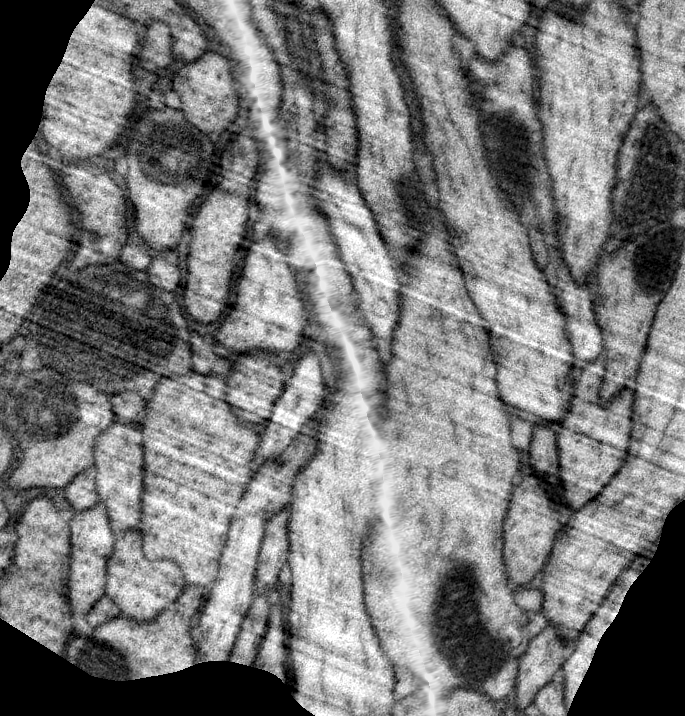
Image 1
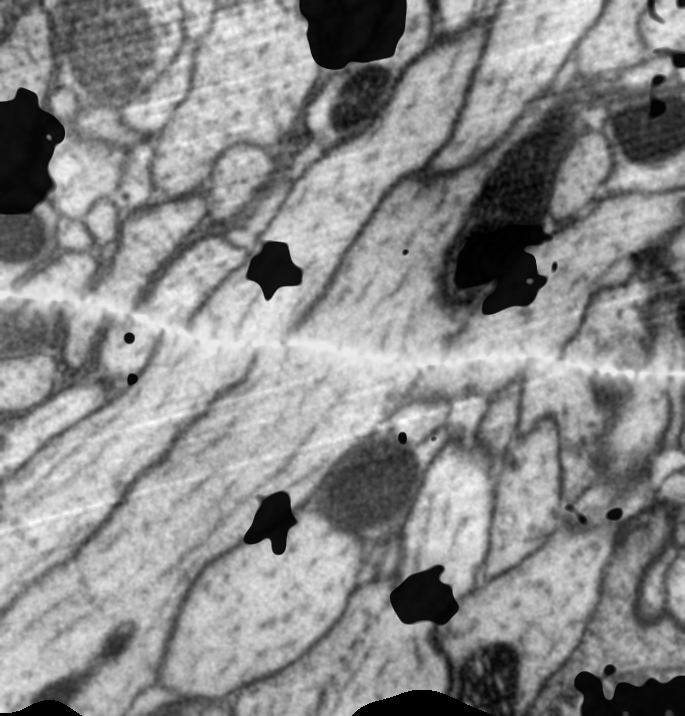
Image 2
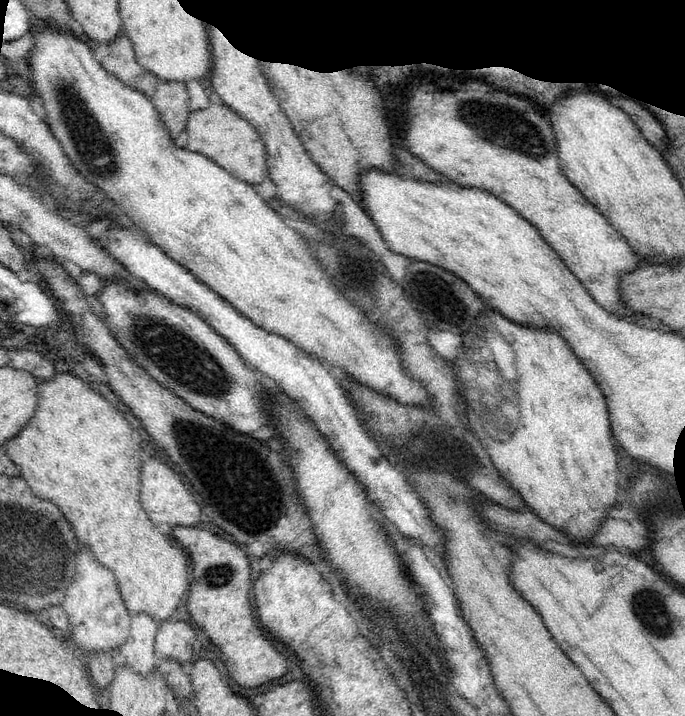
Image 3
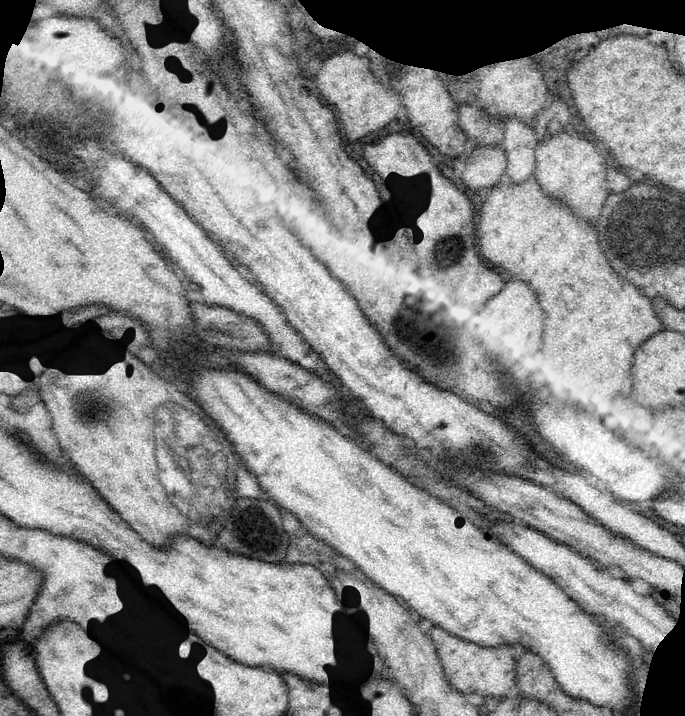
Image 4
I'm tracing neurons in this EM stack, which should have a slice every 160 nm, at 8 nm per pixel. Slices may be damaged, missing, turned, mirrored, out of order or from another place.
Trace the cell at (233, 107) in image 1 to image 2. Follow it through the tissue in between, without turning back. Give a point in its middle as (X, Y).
(14, 386)

